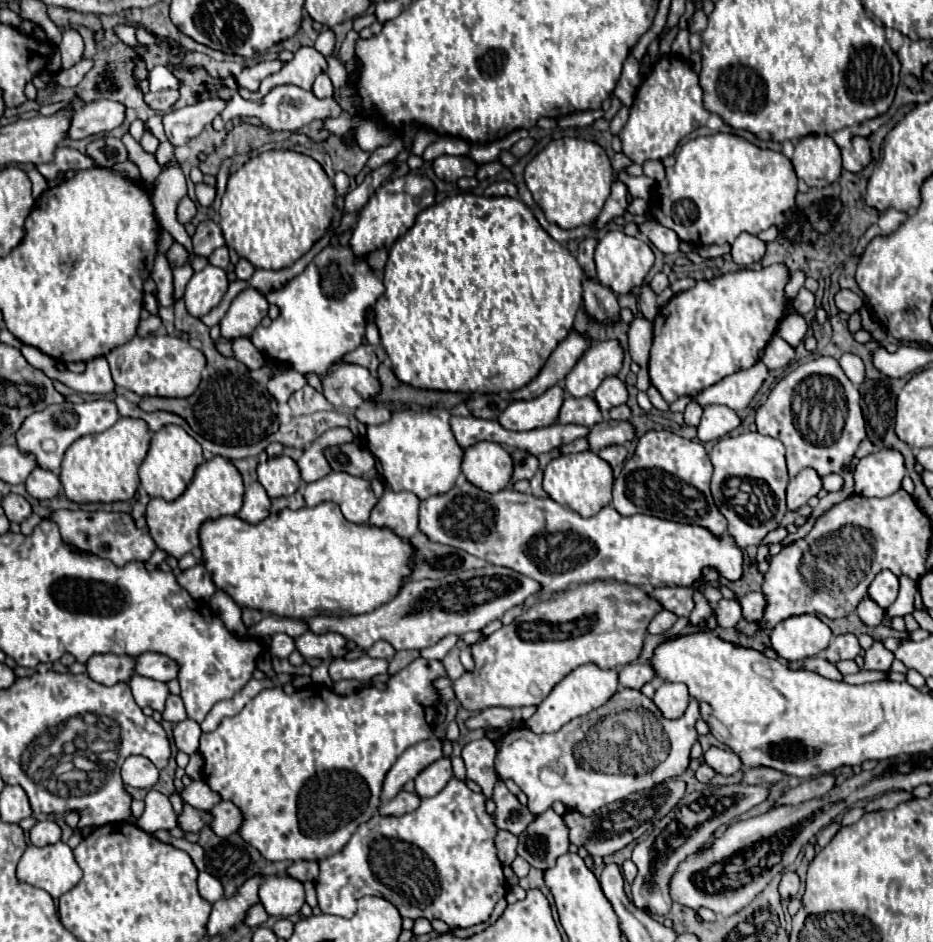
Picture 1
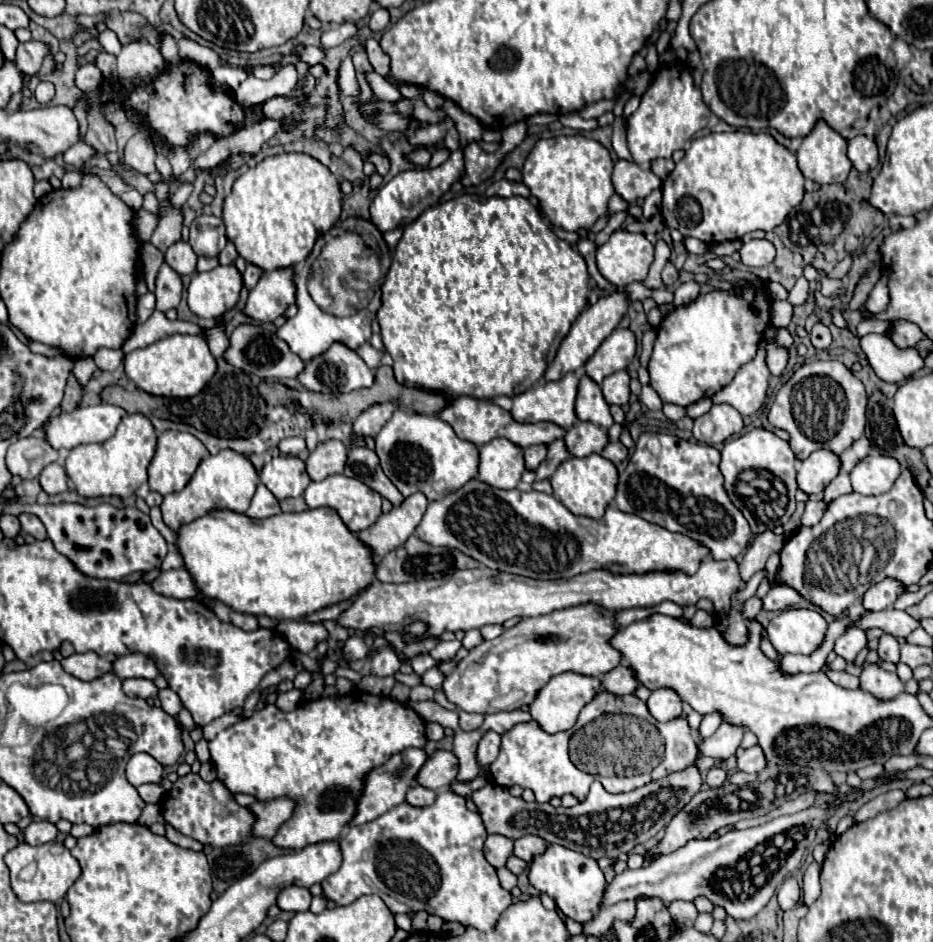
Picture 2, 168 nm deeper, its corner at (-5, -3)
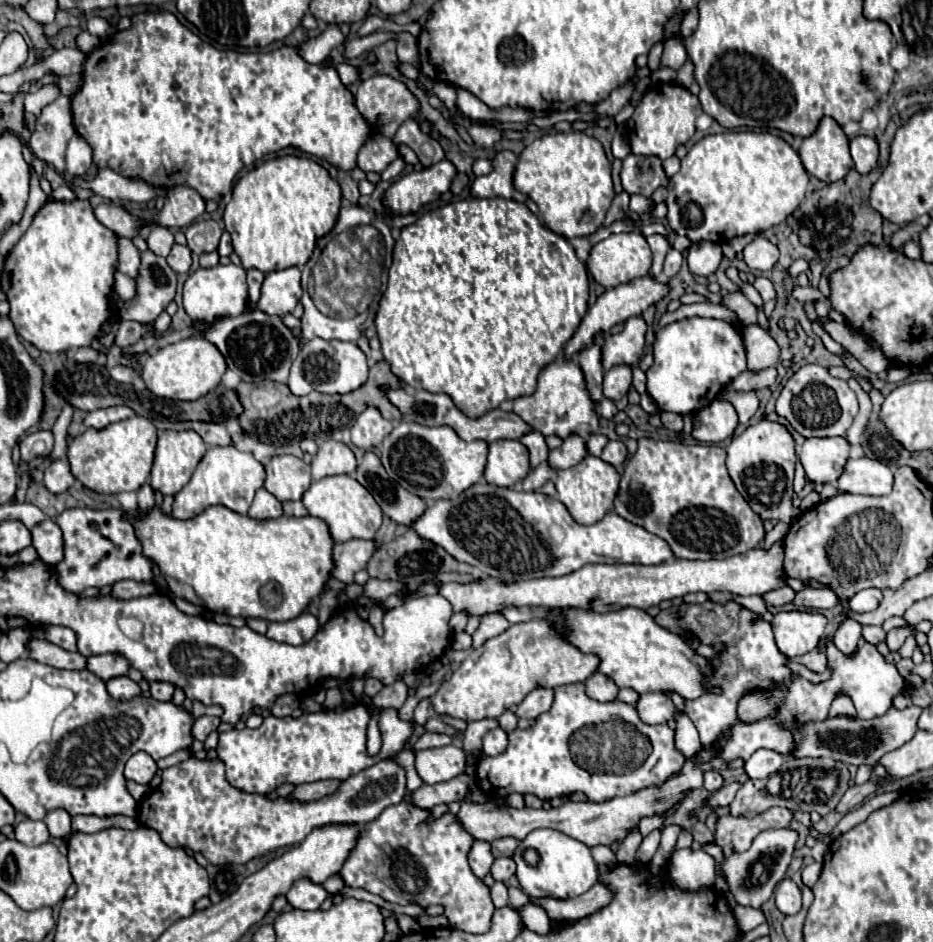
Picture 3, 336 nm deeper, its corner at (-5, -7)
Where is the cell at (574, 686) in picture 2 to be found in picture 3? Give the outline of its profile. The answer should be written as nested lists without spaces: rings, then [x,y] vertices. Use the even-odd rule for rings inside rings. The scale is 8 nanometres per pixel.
[[[535,688],[525,696],[525,700],[515,708],[517,718],[537,718],[539,714],[551,708],[553,690],[551,688]]]

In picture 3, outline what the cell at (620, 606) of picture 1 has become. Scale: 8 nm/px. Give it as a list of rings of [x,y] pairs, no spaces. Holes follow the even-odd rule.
[[[545,620],[519,622],[473,650],[451,678],[441,684],[431,708],[435,714],[447,714],[465,722],[499,718],[503,710],[519,704],[533,688],[555,688],[587,680],[595,672],[595,664],[599,664],[595,656],[583,656],[573,644],[561,640]]]

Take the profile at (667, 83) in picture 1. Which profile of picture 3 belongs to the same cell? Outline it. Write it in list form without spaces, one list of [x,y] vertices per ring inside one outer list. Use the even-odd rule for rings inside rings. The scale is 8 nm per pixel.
[[[657,84],[645,92],[635,106],[633,116],[627,120],[627,140],[633,154],[659,156],[661,160],[675,154],[677,146],[685,144],[695,134],[695,118],[701,114],[697,96],[679,84]]]

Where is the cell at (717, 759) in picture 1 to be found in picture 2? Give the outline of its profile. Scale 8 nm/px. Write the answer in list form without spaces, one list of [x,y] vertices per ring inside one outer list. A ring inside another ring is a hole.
[[[759,746],[747,748],[737,756],[737,766],[741,772],[761,772],[765,768],[765,758],[763,758],[763,750]]]

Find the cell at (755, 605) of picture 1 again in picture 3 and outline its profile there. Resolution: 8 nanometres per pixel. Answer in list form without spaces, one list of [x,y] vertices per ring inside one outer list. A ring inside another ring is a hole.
[[[807,588],[807,590],[797,592],[793,604],[797,608],[815,608],[815,610],[821,610],[821,608],[835,608],[837,604],[845,604],[845,600],[841,600],[831,588],[827,588],[827,590]]]

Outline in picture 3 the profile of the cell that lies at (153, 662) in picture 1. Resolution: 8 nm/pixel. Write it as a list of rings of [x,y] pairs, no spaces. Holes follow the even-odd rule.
[[[99,654],[99,656],[89,656],[87,658],[87,666],[89,672],[93,672],[95,676],[99,676],[101,680],[111,680],[115,676],[123,676],[129,670],[127,660],[123,660],[123,656],[115,656],[115,654]]]

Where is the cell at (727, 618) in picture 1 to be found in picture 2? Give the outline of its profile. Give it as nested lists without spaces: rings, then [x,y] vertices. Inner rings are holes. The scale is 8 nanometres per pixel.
[[[749,598],[741,608],[741,616],[743,616],[743,620],[751,620],[759,614],[759,610],[761,610],[761,600],[759,598]]]

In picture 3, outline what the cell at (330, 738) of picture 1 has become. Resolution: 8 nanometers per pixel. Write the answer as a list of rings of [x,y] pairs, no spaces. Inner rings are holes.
[[[361,702],[351,704],[341,712],[321,710],[315,714],[303,714],[299,718],[267,716],[255,730],[243,728],[219,734],[217,756],[227,766],[227,782],[245,792],[269,794],[285,782],[305,784],[329,778],[347,780],[349,776],[401,752],[413,732],[411,722],[403,722],[397,716],[397,710],[383,710],[379,718],[381,750],[375,756],[369,756],[367,722],[369,710]]]

